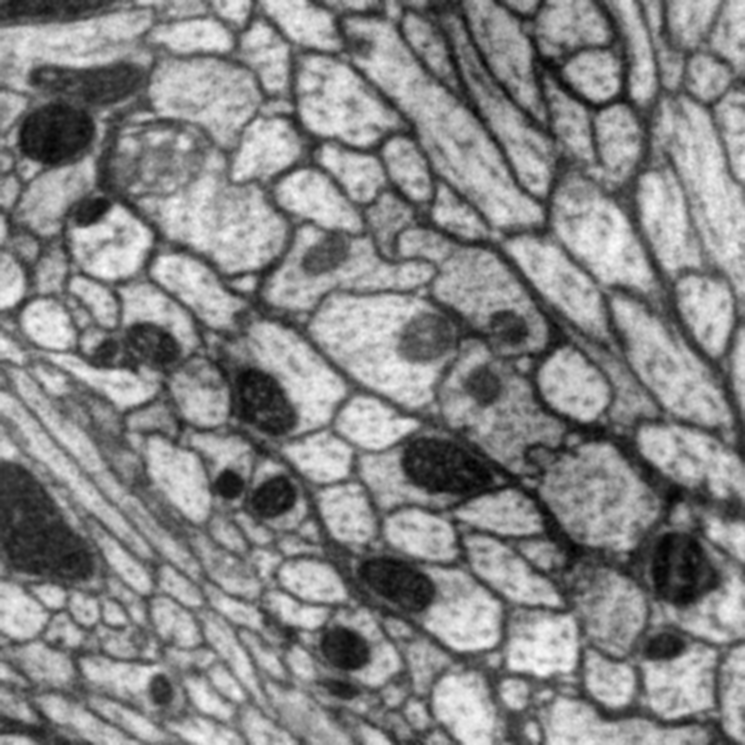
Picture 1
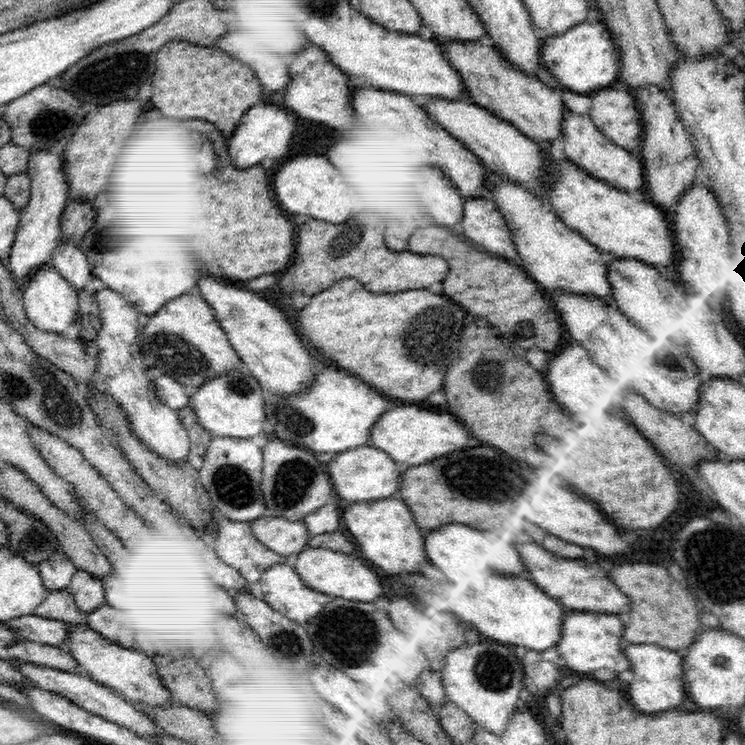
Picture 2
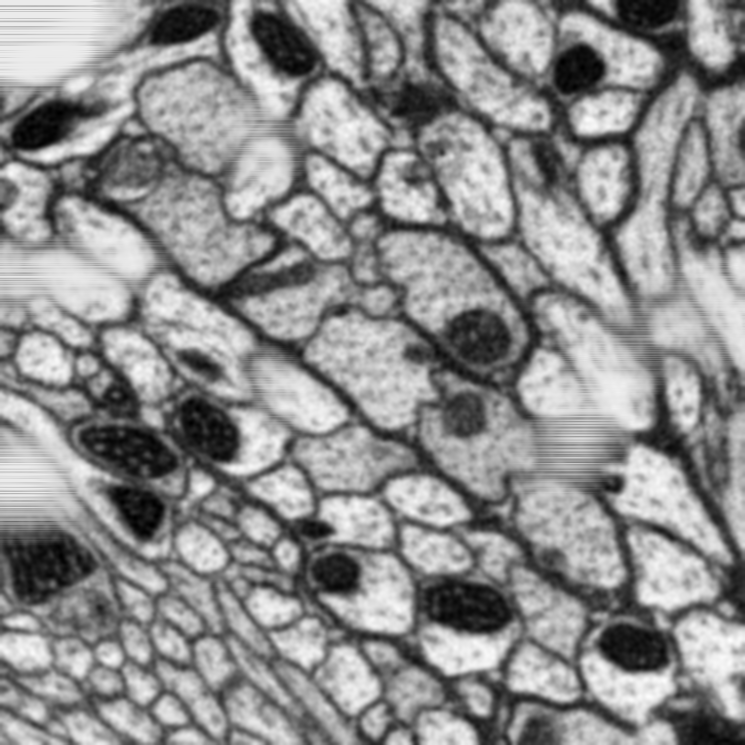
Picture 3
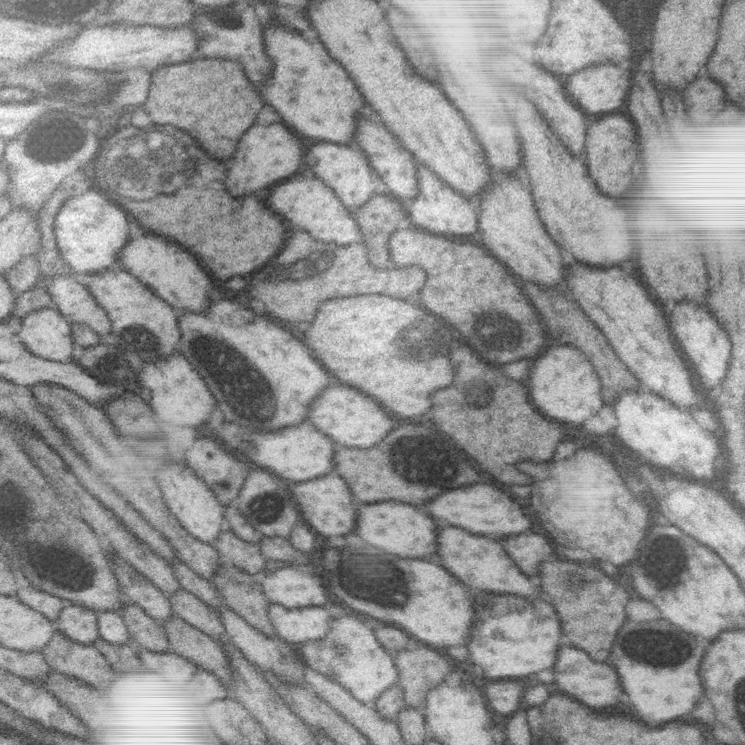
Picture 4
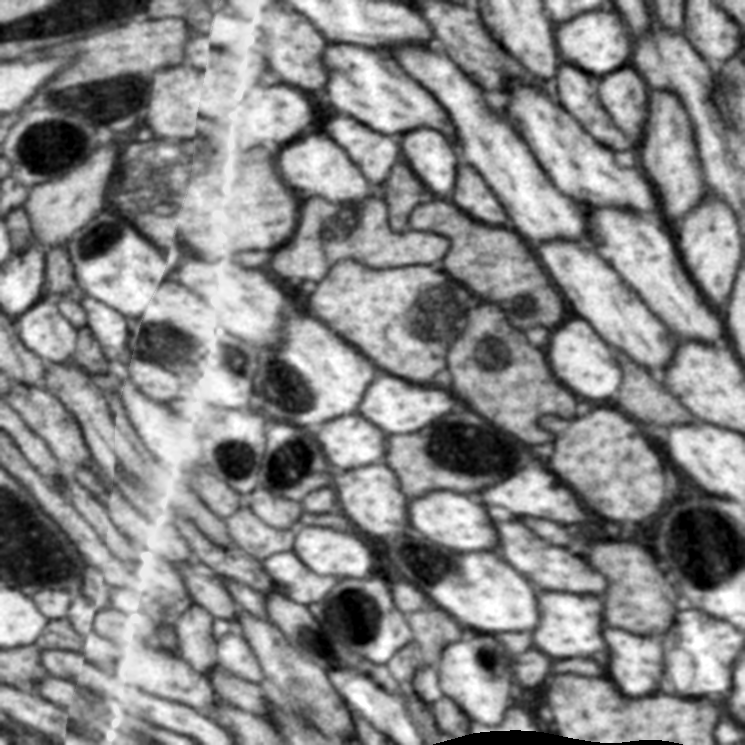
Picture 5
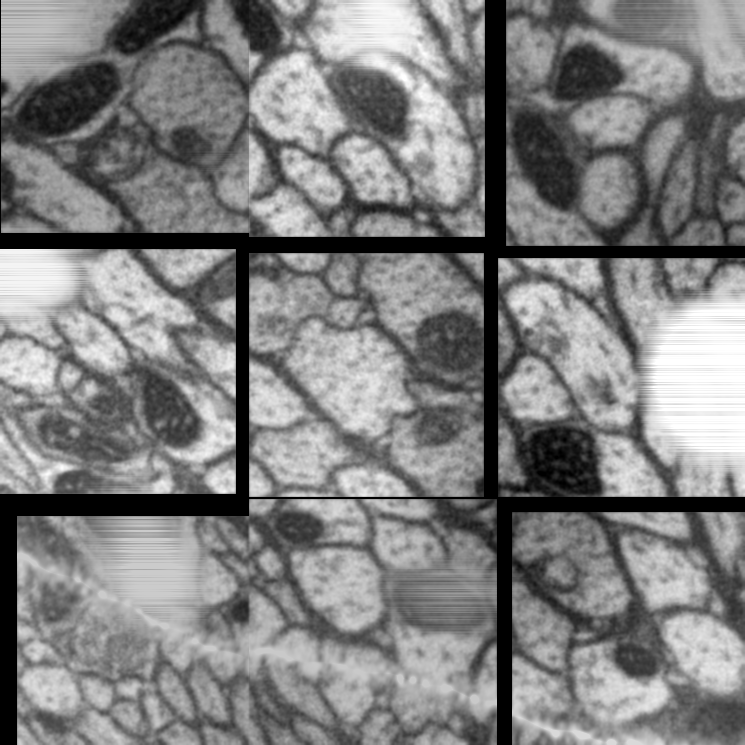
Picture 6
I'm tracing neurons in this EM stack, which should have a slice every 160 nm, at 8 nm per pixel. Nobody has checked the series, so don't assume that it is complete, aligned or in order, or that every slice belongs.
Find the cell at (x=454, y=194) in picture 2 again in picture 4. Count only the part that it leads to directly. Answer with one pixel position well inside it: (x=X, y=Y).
(x=395, y=165)

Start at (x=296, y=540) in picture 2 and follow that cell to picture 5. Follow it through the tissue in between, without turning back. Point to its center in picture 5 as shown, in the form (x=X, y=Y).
(x=284, y=514)

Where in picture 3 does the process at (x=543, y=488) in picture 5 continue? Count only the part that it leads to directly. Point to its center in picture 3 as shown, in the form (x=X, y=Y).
(x=421, y=498)

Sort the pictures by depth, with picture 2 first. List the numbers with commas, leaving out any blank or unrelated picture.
2, 5, 1, 4, 3, 6

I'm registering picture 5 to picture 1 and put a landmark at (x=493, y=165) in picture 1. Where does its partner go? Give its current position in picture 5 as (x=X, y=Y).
(x=497, y=143)

